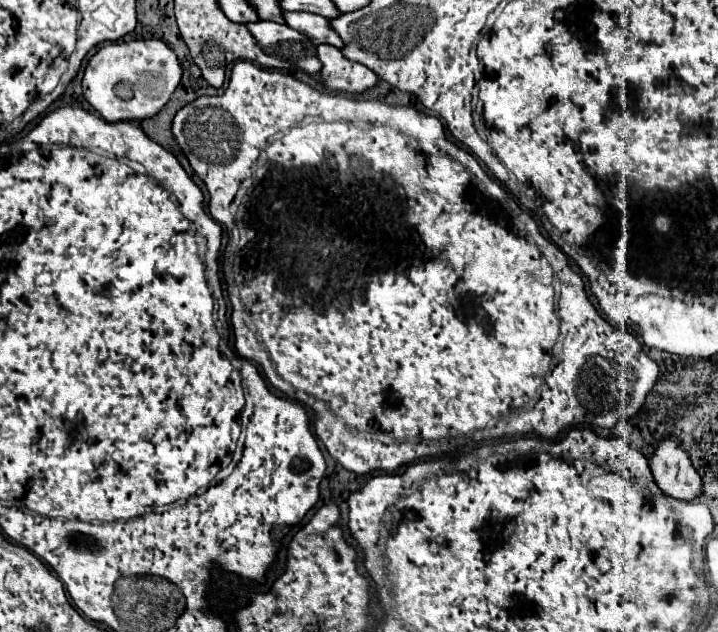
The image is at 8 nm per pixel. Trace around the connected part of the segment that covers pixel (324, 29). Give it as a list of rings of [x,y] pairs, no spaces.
[[[286,11],[284,19],[292,29],[296,29],[300,33],[306,33],[316,45],[328,43],[328,45],[334,45],[338,49],[344,47],[344,41],[332,29],[332,25],[326,17],[318,17],[314,13],[290,13],[290,11]]]

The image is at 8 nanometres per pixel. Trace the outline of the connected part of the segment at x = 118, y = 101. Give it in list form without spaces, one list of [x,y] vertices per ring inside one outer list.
[[[140,39],[130,43],[110,43],[100,47],[88,61],[82,91],[88,103],[106,121],[132,121],[156,115],[182,79],[176,53],[160,39]]]

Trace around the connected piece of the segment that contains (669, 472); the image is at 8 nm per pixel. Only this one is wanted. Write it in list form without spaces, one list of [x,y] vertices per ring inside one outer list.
[[[666,435],[650,457],[650,469],[662,493],[678,500],[694,499],[702,491],[702,479],[692,467],[678,437]]]

